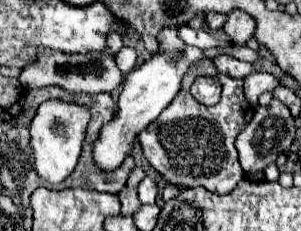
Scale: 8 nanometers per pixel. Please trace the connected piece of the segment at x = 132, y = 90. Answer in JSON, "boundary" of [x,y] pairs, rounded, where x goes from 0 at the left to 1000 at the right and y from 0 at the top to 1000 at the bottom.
{"boundary":[[[621,195],[608,212],[608,229],[595,229],[595,238],[581,238],[581,229],[515,229],[495,264],[482,264],[468,290],[442,299],[415,333],[409,394],[395,411],[395,481],[389,481],[382,515],[362,524],[362,541],[342,550],[329,602],[309,628],[309,662],[316,662],[316,697],[322,697],[329,732],[369,740],[369,732],[402,714],[402,697],[435,662],[442,602],[455,593],[455,576],[468,558],[482,558],[482,541],[495,541],[508,515],[522,515],[528,489],[588,420],[608,333],[628,316],[628,299],[648,273],[661,273],[674,255],[688,255],[674,212]]]}

